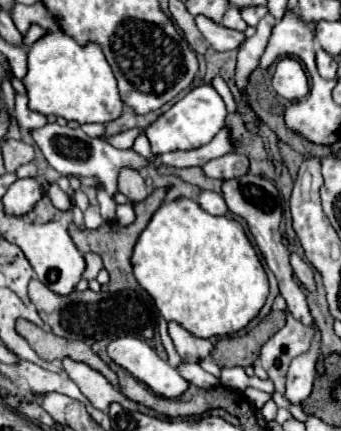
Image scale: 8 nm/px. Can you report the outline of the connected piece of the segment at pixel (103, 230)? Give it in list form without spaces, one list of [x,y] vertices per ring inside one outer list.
[[[155,188],[145,200],[137,202],[135,204],[135,214],[137,214],[137,220],[129,226],[119,226],[117,222],[105,222],[103,226],[99,226],[97,230],[89,230],[89,228],[83,228],[79,230],[75,224],[69,226],[69,234],[75,242],[75,246],[81,250],[81,252],[95,252],[103,258],[105,262],[105,270],[109,272],[111,276],[111,282],[103,286],[103,292],[119,292],[119,290],[137,290],[139,284],[133,276],[133,266],[131,266],[131,254],[133,254],[133,246],[139,238],[139,234],[145,230],[147,222],[151,220],[151,216],[155,214],[155,210],[163,204],[163,198],[165,194],[169,192],[169,188]]]

